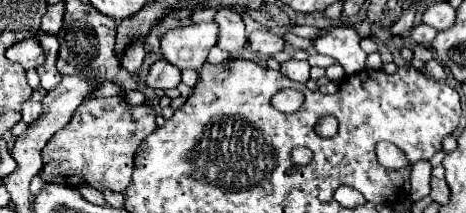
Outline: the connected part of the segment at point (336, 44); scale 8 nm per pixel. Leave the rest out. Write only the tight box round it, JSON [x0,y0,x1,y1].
[313,27,367,75]

